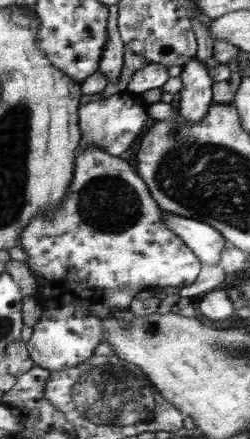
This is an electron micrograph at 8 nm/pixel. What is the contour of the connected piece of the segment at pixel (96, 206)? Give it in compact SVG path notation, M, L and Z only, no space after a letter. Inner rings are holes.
M91 146L76 156L72 191L65 204L52 213L37 215L24 228L20 247L27 252L26 266L35 277L42 314L32 327L28 344L35 366L50 372L67 370L91 359L95 348L107 339L102 320L91 313L90 306L109 297L116 288L133 286L178 286L195 282L201 272L201 260L164 221L164 211L153 200L147 182L125 160Z

